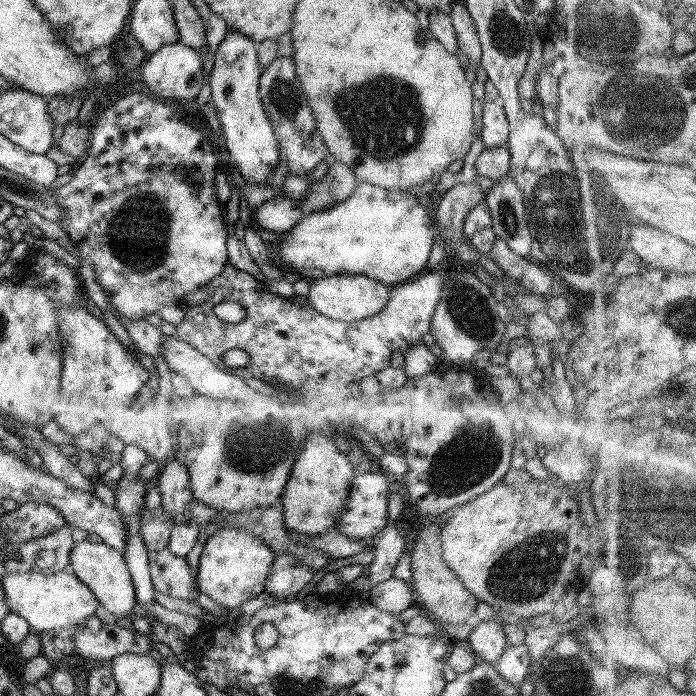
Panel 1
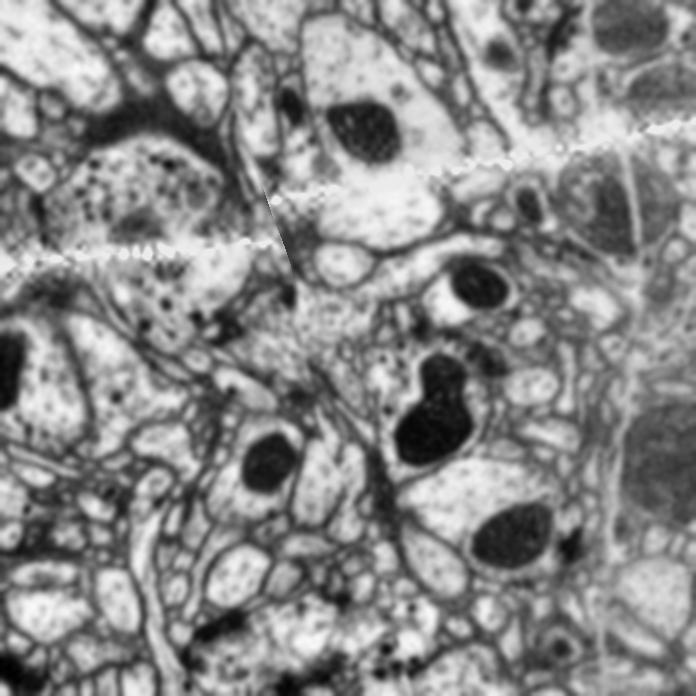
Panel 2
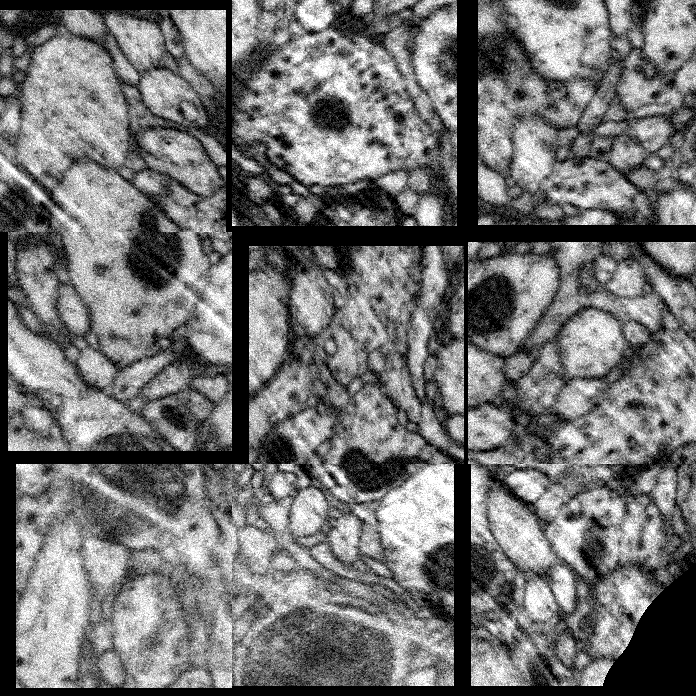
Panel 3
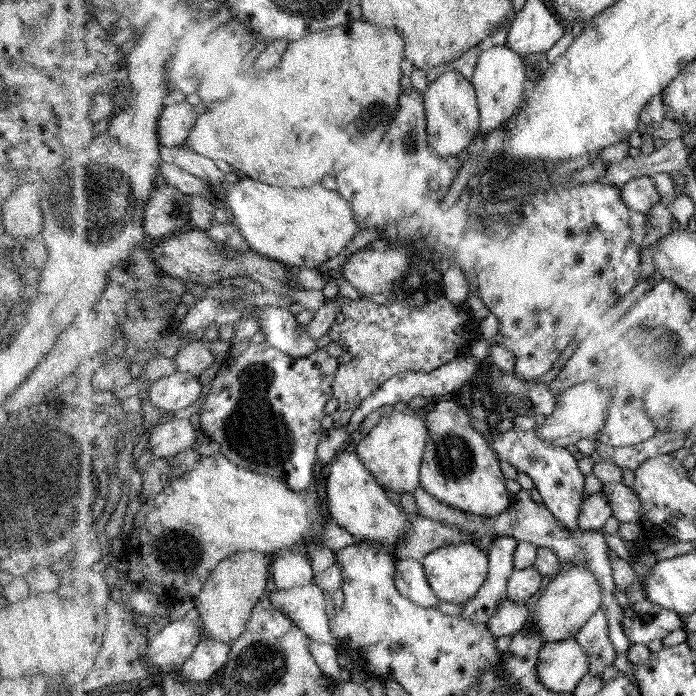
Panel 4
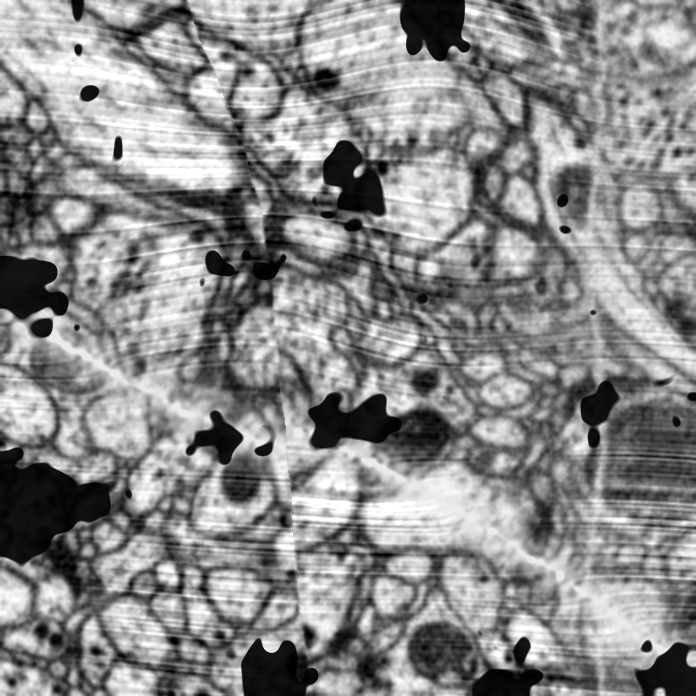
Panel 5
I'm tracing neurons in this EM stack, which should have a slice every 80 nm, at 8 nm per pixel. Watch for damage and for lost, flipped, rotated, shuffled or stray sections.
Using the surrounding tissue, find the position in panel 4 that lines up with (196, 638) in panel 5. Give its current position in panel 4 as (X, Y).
(496, 618)

